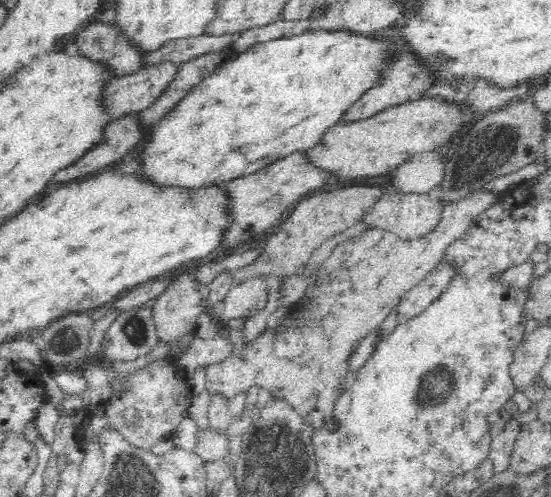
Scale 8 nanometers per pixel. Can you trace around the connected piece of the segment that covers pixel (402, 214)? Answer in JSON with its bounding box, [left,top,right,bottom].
[354,191,443,240]

